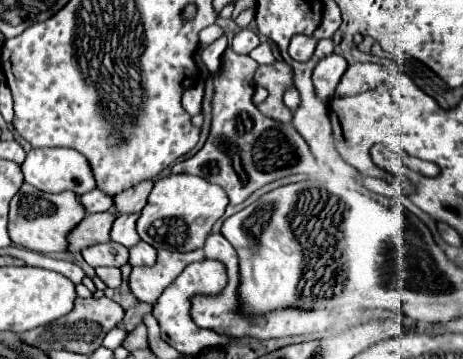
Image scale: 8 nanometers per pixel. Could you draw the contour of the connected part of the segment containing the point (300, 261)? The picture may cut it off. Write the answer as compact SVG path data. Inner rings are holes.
M301 181L283 185L265 193L259 201L247 205L239 213L223 221L221 233L235 247L239 257L239 289L237 289L239 313L253 317L253 315L267 315L287 307L299 307L299 309L317 307L313 299L299 297L299 281L307 269L309 249L305 243L299 241L299 235L291 227L289 213L295 211L297 199L317 199L321 191L325 191L323 181Z

